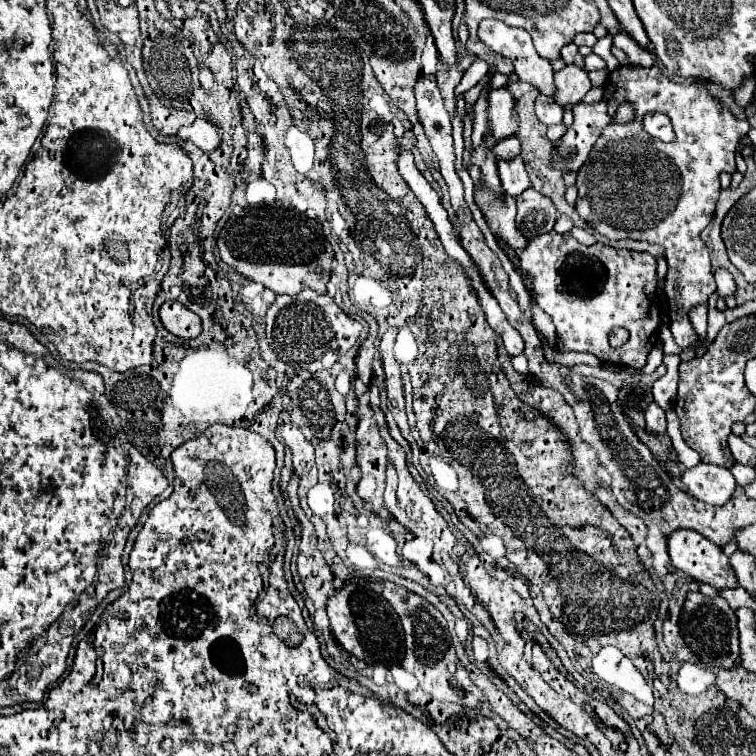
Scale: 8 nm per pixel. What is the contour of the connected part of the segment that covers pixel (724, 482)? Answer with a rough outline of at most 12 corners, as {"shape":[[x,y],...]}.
{"shape":[[698,463],[682,485],[698,501],[724,505],[736,479],[728,469]]}

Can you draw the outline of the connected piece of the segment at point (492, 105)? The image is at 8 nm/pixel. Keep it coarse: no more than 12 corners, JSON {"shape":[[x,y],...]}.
{"shape":[[506,87],[488,97],[488,127],[494,139],[518,131],[514,97]]}

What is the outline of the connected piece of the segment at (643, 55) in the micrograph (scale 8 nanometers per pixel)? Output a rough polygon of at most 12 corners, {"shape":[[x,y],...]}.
{"shape":[[626,31],[614,37],[630,63],[636,67],[652,67],[656,59],[642,49]]}

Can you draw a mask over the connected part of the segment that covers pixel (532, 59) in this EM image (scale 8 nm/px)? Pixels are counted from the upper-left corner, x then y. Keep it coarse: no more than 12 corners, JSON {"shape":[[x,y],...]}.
{"shape":[[484,19],[478,37],[516,75],[554,97],[554,71],[524,29]]}

